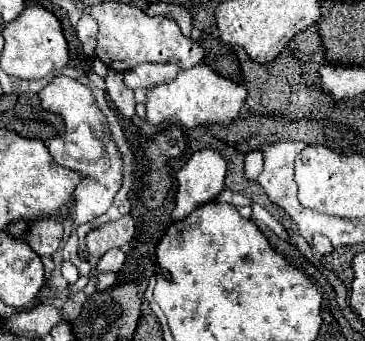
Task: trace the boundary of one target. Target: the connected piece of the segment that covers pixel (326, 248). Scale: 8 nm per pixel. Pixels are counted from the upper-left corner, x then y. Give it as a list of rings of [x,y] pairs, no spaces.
[[[315,234],[312,244],[322,256],[329,254],[333,251],[331,242],[327,237],[322,234]]]

